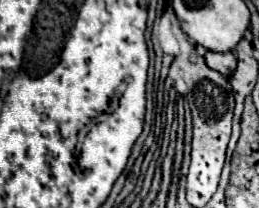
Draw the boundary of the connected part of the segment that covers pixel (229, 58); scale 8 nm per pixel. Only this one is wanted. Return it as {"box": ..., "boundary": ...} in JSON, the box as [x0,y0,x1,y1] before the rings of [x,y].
{"box":[205,52,237,78],"boundary":[[[205,52],[205,64],[211,68],[211,70],[217,70],[221,74],[225,74],[227,78],[233,74],[233,70],[237,68],[237,60],[231,52]]]}

